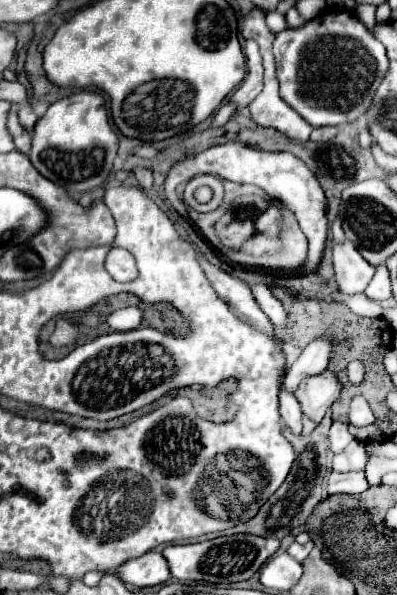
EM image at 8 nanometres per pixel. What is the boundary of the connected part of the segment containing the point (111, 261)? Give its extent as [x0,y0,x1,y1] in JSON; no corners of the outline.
[106,247,138,282]

